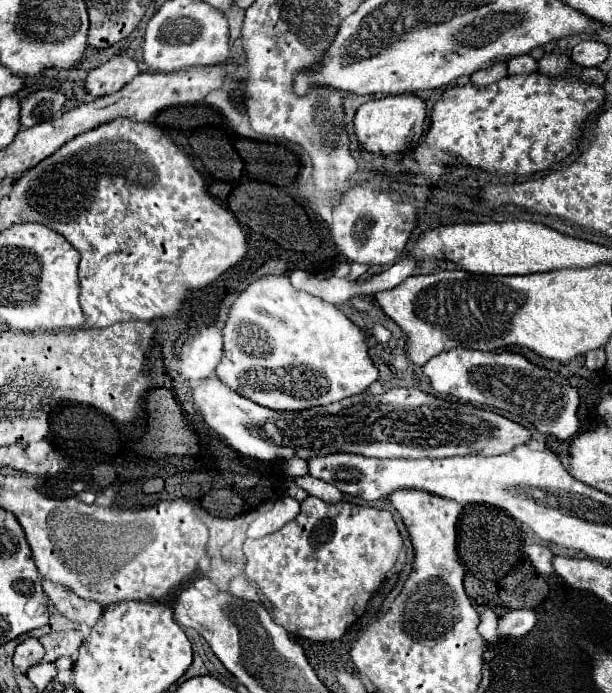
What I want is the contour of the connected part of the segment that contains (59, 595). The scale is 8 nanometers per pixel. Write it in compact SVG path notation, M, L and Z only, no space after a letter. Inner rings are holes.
M42 579L42 587L44 587L46 595L50 597L50 601L56 605L56 609L72 621L88 623L88 627L94 627L94 623L100 619L100 615L104 611L100 603L82 599L76 593L72 593L68 587L62 587L48 579Z

